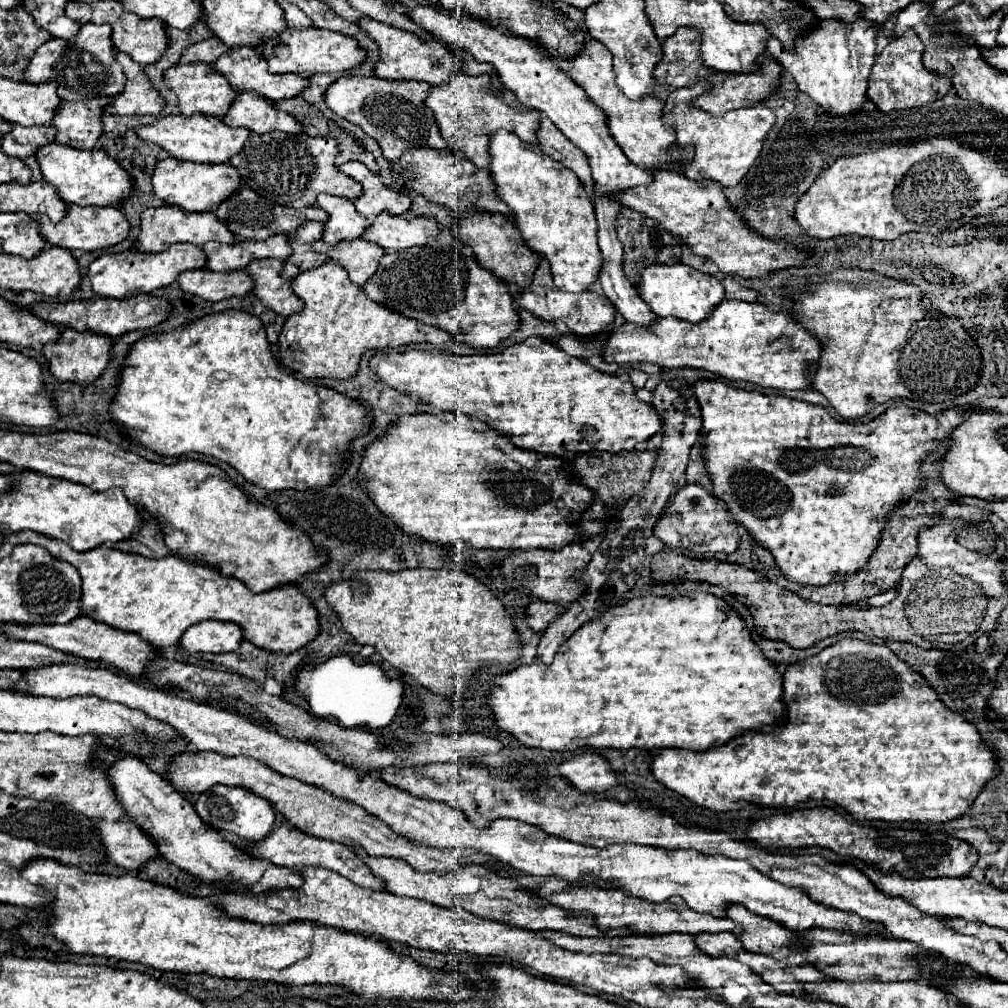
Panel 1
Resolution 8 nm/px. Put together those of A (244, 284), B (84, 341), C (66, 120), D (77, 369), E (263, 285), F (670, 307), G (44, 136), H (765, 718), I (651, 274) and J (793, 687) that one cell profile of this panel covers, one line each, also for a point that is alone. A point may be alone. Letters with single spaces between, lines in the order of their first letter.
A
B D
C
E
F I
G
H
J

